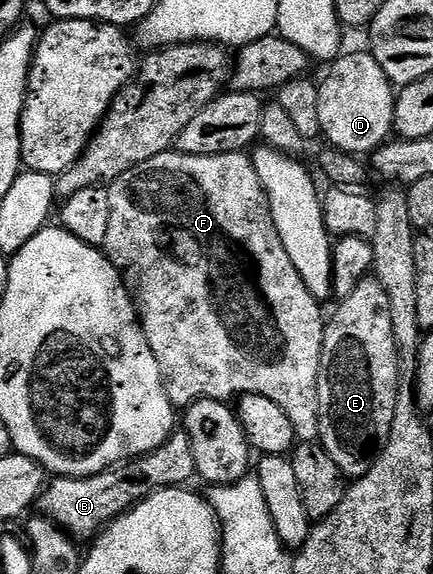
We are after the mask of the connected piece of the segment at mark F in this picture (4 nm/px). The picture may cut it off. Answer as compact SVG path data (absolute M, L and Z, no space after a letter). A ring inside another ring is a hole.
M176 152L160 154L119 176L108 187L108 191L111 220L107 224L107 240L103 253L109 263L121 273L125 287L129 290L141 331L145 334L151 352L155 352L161 379L165 382L165 391L174 407L188 408L200 398L224 402L244 394L258 394L274 401L285 412L300 443L316 441L320 437L318 376L326 319L323 314L321 318L322 303L315 296L311 296L311 292L307 292L303 276L295 272L295 264L291 264L291 256L287 256L287 248L283 248L283 240L279 240L269 201L253 167L252 157L245 152L211 156L191 156Z

